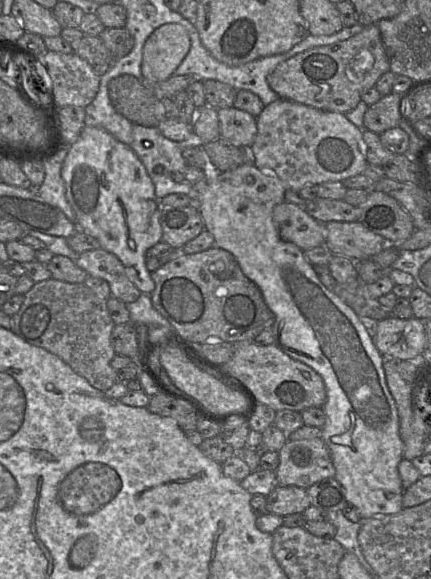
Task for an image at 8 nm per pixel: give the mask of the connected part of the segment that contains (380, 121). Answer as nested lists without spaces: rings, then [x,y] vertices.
[[[404,91],[402,94],[391,92],[368,106],[363,118],[363,128],[381,134],[398,126],[402,119],[400,104],[406,101],[407,96],[408,91]]]

